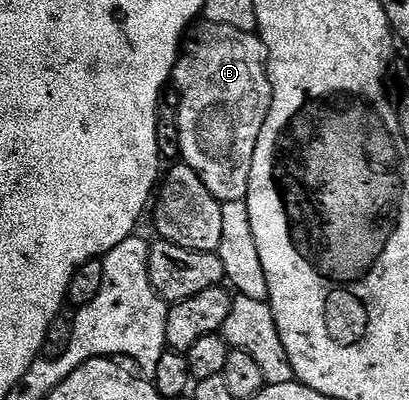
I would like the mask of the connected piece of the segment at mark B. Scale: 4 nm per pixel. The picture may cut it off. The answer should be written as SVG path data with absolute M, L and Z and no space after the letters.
M203 21L188 32L175 60L173 89L179 110L179 152L182 160L209 187L217 200L242 201L249 191L249 171L253 167L253 151L271 106L271 80L267 74L267 46L255 33L237 31L237 27L221 27Z

